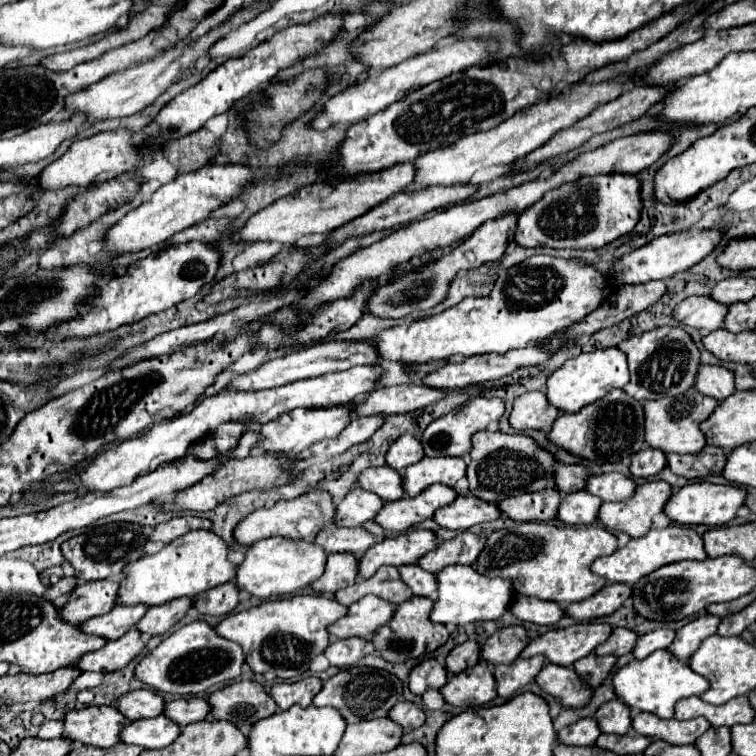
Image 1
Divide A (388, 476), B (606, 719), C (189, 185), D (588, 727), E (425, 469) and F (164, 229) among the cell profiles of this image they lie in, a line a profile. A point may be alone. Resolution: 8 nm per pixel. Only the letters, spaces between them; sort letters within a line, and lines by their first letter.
A
B
C F
D
E

